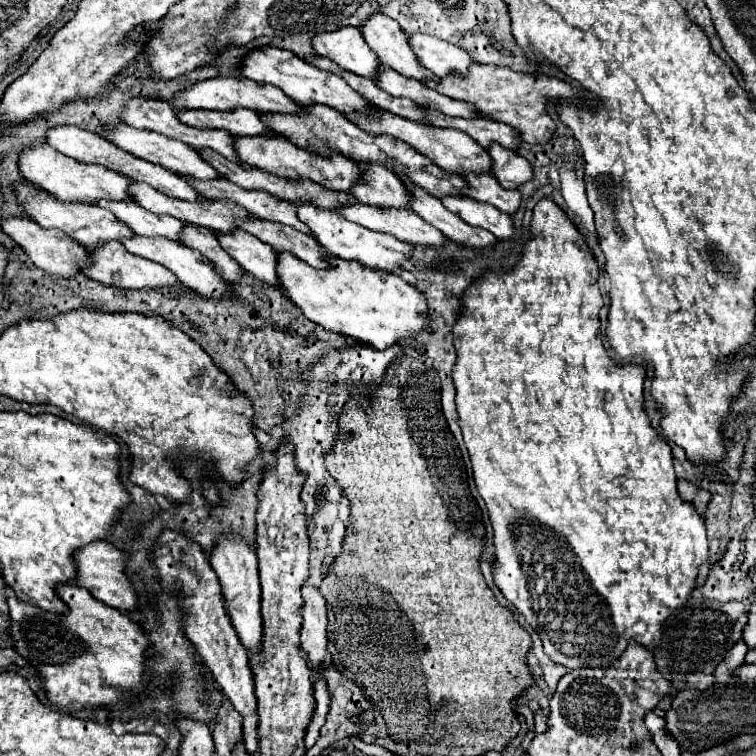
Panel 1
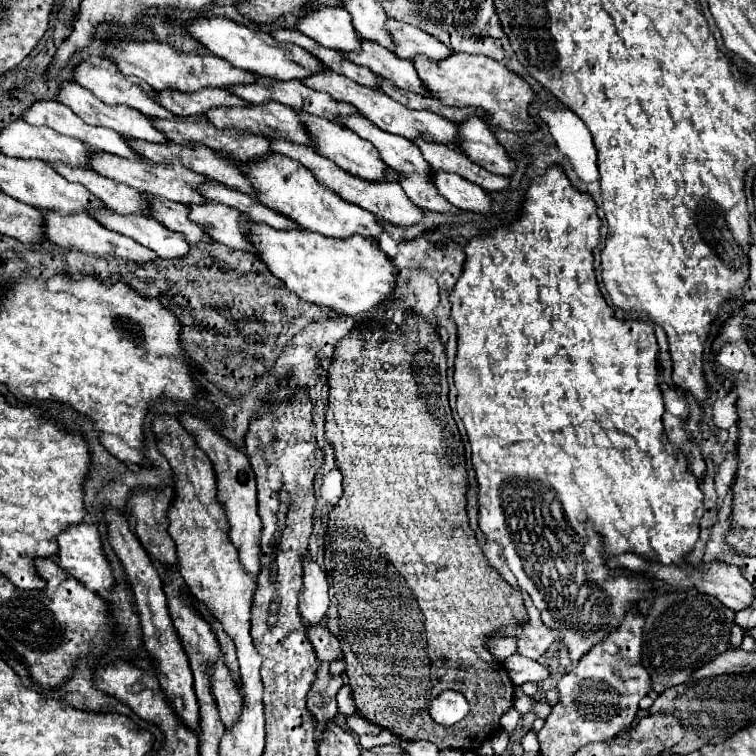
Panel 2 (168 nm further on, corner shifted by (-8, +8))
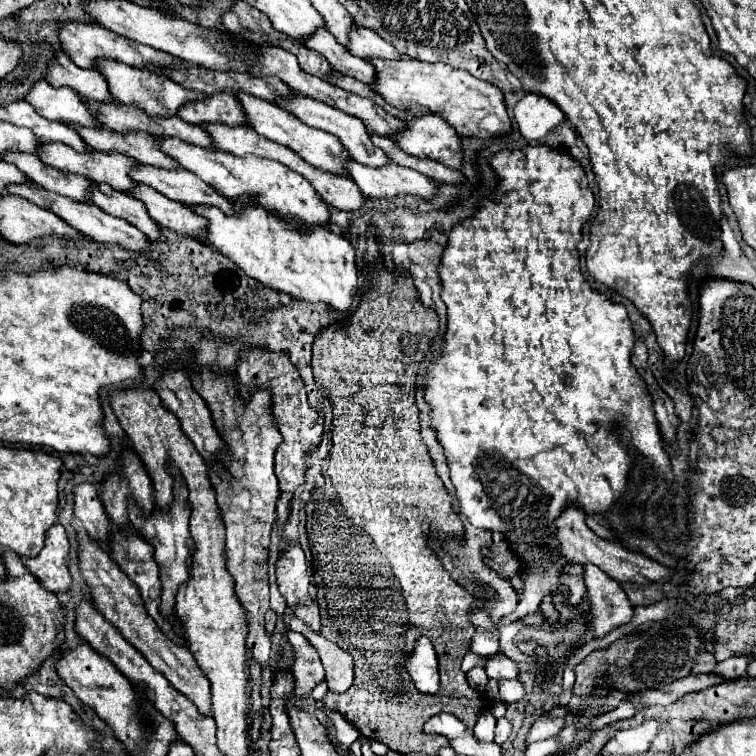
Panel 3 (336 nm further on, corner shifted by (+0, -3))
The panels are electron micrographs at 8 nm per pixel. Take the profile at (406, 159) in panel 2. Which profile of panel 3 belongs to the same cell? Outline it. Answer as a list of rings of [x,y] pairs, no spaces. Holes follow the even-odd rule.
[[[296,92],[292,94],[292,100],[284,100],[282,108],[288,110],[288,112],[292,112],[292,114],[296,114],[304,124],[308,124],[308,126],[312,126],[312,128],[318,128],[318,130],[324,130],[324,132],[336,136],[336,138],[340,140],[340,144],[346,148],[346,152],[348,152],[356,162],[362,162],[362,164],[366,164],[366,166],[384,166],[384,164],[390,164],[390,160],[386,158],[386,154],[370,142],[370,136],[368,136],[368,132],[366,132],[366,128],[364,128],[364,124],[362,124],[360,118],[348,116],[346,112],[340,112],[340,110],[336,110],[336,108],[324,104],[322,100],[312,100],[310,96],[300,96],[300,94],[296,94]]]

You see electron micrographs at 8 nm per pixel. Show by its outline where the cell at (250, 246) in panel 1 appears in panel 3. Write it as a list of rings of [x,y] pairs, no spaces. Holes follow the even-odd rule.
[[[138,184],[136,190],[128,190],[128,196],[136,196],[148,208],[148,214],[156,224],[180,232],[190,238],[206,238],[206,220],[190,210],[190,206],[174,202],[146,184]]]

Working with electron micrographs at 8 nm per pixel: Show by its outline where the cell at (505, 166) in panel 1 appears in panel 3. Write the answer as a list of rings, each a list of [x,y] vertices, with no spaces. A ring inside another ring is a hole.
[[[420,114],[404,118],[404,124],[408,124],[408,132],[392,138],[404,152],[420,158],[434,158],[448,168],[460,168],[460,136],[448,128],[448,122],[440,116]]]

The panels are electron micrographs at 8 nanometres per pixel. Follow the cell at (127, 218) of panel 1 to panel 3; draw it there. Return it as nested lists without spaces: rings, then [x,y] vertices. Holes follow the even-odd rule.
[[[8,152],[8,156],[2,156],[6,162],[12,162],[18,166],[28,180],[44,186],[50,192],[56,192],[60,196],[68,196],[78,202],[88,202],[88,192],[92,188],[90,180],[78,174],[60,172],[54,166],[42,164],[36,156],[16,156],[16,152]]]

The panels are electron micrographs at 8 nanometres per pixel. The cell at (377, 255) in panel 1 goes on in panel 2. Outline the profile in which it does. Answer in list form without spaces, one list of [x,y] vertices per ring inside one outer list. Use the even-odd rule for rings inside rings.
[[[272,155],[264,157],[262,161],[250,161],[244,165],[244,173],[248,173],[252,185],[256,187],[260,195],[260,203],[266,207],[272,207],[274,211],[286,215],[288,219],[296,221],[302,229],[320,233],[324,237],[336,237],[336,239],[346,239],[352,235],[362,235],[370,241],[378,241],[378,237],[384,233],[382,223],[376,219],[376,215],[366,213],[358,205],[352,205],[328,189],[322,189],[320,183],[314,179],[312,171],[284,155]]]

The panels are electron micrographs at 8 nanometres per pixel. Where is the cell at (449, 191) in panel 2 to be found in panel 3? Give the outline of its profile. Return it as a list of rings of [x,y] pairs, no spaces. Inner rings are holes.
[[[350,158],[346,168],[350,180],[356,182],[364,196],[392,198],[396,194],[414,194],[424,200],[436,196],[434,180],[428,180],[428,176],[398,164],[386,164],[384,168],[368,168],[366,164],[356,164],[356,160]]]

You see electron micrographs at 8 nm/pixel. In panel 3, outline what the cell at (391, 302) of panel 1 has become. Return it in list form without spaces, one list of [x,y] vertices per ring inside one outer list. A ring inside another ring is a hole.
[[[232,200],[232,204],[236,204],[236,216],[228,216],[220,212],[220,208],[190,206],[196,214],[208,220],[206,244],[214,246],[236,262],[248,276],[268,288],[280,290],[292,298],[326,302],[336,310],[348,310],[358,270],[354,248],[342,234],[328,226],[300,232],[292,228],[292,224],[284,224],[284,220],[276,220],[276,216],[264,212],[264,208],[252,208],[250,204],[244,206],[242,200]]]

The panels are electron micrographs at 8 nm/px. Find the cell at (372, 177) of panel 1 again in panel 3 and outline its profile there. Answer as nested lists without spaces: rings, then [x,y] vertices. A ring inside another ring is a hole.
[[[236,92],[236,98],[240,104],[244,104],[244,114],[248,116],[248,124],[252,130],[256,130],[260,136],[266,136],[268,140],[274,140],[282,146],[292,148],[296,154],[300,154],[308,164],[322,168],[332,174],[342,174],[346,176],[346,162],[348,162],[348,152],[340,148],[340,140],[336,136],[320,132],[318,128],[308,128],[308,124],[300,122],[300,118],[292,116],[292,112],[282,110],[278,104],[264,104],[264,100],[256,100],[256,96],[240,96]]]

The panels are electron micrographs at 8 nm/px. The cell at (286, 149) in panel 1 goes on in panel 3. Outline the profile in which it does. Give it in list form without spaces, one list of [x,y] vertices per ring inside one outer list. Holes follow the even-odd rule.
[[[216,92],[216,96],[206,96],[204,100],[196,100],[196,104],[184,104],[176,116],[190,124],[224,122],[234,126],[246,122],[246,116],[234,92]]]

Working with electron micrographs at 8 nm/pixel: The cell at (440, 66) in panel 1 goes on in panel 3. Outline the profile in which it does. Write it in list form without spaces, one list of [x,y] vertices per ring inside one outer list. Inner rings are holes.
[[[352,28],[348,32],[348,52],[352,52],[358,58],[370,60],[370,58],[388,58],[388,60],[400,60],[406,56],[400,56],[392,44],[386,40],[380,40],[380,36],[368,28]]]

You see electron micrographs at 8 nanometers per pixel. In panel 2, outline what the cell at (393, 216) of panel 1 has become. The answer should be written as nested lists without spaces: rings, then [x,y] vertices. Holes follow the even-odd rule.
[[[272,137],[270,139],[272,143],[272,149],[280,155],[286,155],[302,165],[306,165],[306,169],[310,169],[316,177],[316,181],[320,185],[324,185],[326,189],[330,189],[332,193],[336,193],[338,197],[342,197],[344,201],[348,203],[354,203],[370,213],[374,213],[378,219],[384,219],[392,225],[400,225],[400,227],[410,227],[410,225],[416,225],[424,219],[424,211],[414,205],[408,195],[404,193],[404,189],[394,183],[394,181],[382,181],[382,183],[370,183],[370,181],[364,181],[364,179],[358,179],[358,177],[352,177],[350,173],[344,173],[344,169],[340,169],[334,161],[328,161],[326,157],[320,157],[314,149],[310,147],[304,147],[304,145],[296,145],[296,143],[290,143],[290,141],[284,141],[284,139],[278,139],[278,137]]]

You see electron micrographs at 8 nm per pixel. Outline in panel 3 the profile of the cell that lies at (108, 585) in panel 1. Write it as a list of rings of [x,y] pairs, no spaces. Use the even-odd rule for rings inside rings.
[[[56,522],[46,532],[46,544],[36,558],[26,558],[28,572],[50,592],[66,592],[70,588],[70,572],[64,560],[68,560],[70,542],[64,528]]]

